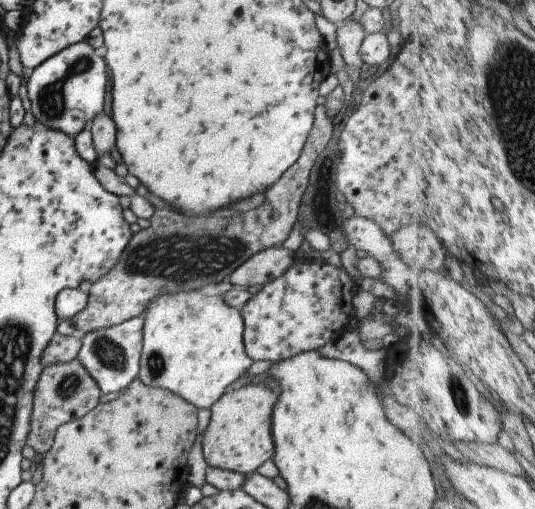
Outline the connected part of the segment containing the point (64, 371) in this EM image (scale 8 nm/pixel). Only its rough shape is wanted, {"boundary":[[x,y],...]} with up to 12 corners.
{"boundary":[[77,357],[44,366],[25,445],[41,457],[55,430],[100,391]]}

